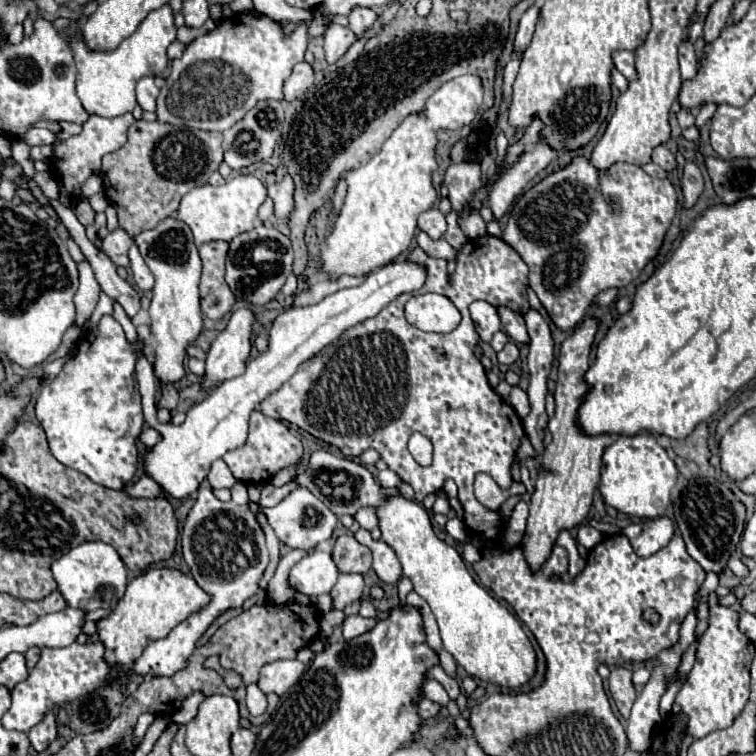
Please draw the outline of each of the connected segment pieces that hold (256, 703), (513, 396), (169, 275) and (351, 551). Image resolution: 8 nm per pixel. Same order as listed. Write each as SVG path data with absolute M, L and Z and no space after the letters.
M249 684L247 686L247 708L249 708L249 712L253 716L259 716L265 712L265 706L267 706L265 694L259 690L257 684Z
M515 386L515 388L511 390L511 394L509 394L509 398L507 398L507 404L513 406L517 414L529 414L529 398L527 398L525 390L519 388L519 386Z
M165 218L157 228L143 230L133 236L145 264L155 276L153 298L149 306L151 316L151 334L155 338L155 362L153 372L161 384L175 384L185 378L185 352L197 340L203 328L203 316L199 308L199 276L201 276L201 258L193 244L191 230L187 224Z
M351 534L339 536L333 544L333 560L339 572L367 574L371 570L371 550L359 544Z

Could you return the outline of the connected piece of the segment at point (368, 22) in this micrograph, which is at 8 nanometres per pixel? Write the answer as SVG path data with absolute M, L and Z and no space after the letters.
M355 8L351 14L349 14L349 28L361 36L367 28L371 28L377 20L377 14L369 8Z

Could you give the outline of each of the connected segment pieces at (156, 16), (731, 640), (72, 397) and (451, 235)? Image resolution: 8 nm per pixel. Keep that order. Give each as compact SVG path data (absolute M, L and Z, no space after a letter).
M161 6L153 10L141 26L125 38L113 52L93 52L89 50L83 40L79 28L73 26L69 20L55 20L53 26L59 30L61 36L73 36L71 48L75 50L75 66L77 66L77 96L81 98L83 108L89 114L115 118L125 112L131 112L137 104L135 100L135 84L141 76L161 76L169 64L167 48L171 42L177 40L177 26L173 22L171 6Z
M715 592L709 594L709 626L699 638L699 646L695 652L693 670L687 676L687 682L677 692L675 702L689 716L687 732L693 738L707 736L711 730L721 730L733 724L739 712L745 706L745 698L749 698L749 666L755 654L755 646L747 640L745 634L737 628L739 614L729 606L719 604L719 596Z
M103 316L95 330L81 336L73 358L55 380L41 388L35 404L51 454L61 464L113 490L121 490L137 472L135 442L143 430L143 412L133 376L135 362L135 346L127 342L121 324L113 316Z
M453 209L446 216L446 221L448 229L444 235L444 238L453 248L455 248L457 251L460 251L469 239L463 234L463 232L459 228L457 223L457 214Z

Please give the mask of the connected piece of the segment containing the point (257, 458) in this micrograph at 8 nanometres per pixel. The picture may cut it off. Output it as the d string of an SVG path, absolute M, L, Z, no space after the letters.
M255 410L249 420L247 444L237 450L227 452L223 456L223 460L235 478L239 478L243 482L267 482L275 472L283 470L287 466L295 466L295 462L299 464L301 456L303 456L301 440L297 436L293 436L283 422L269 418L269 416L261 414L259 410Z

